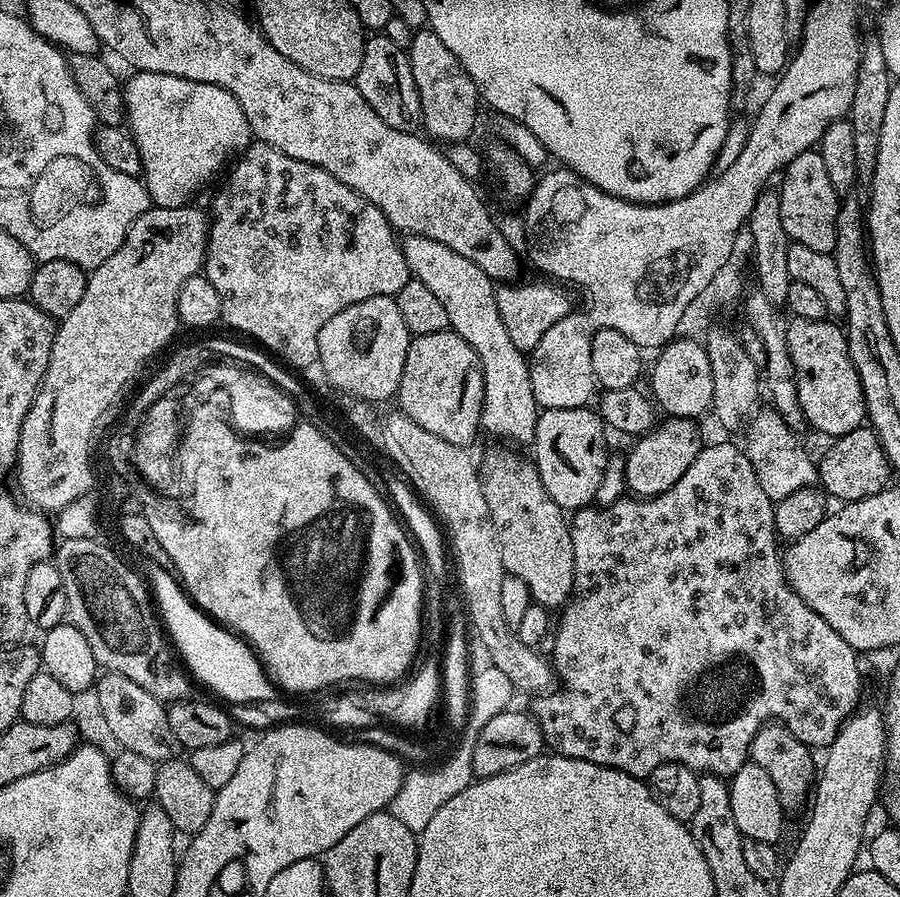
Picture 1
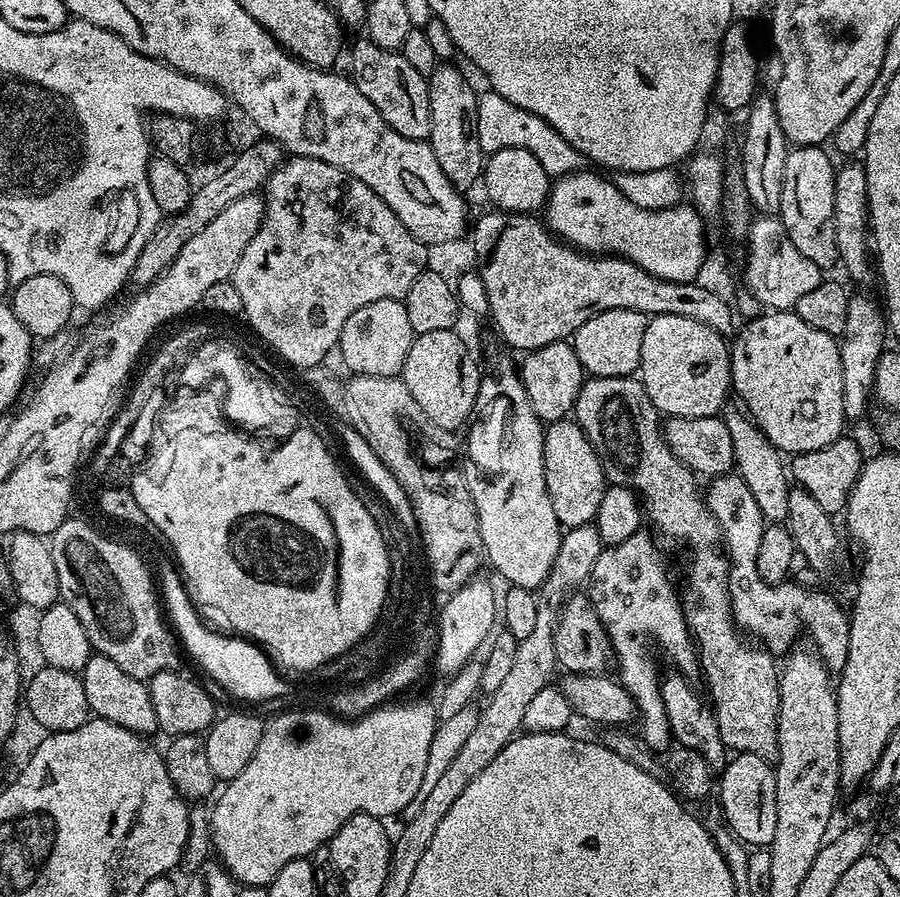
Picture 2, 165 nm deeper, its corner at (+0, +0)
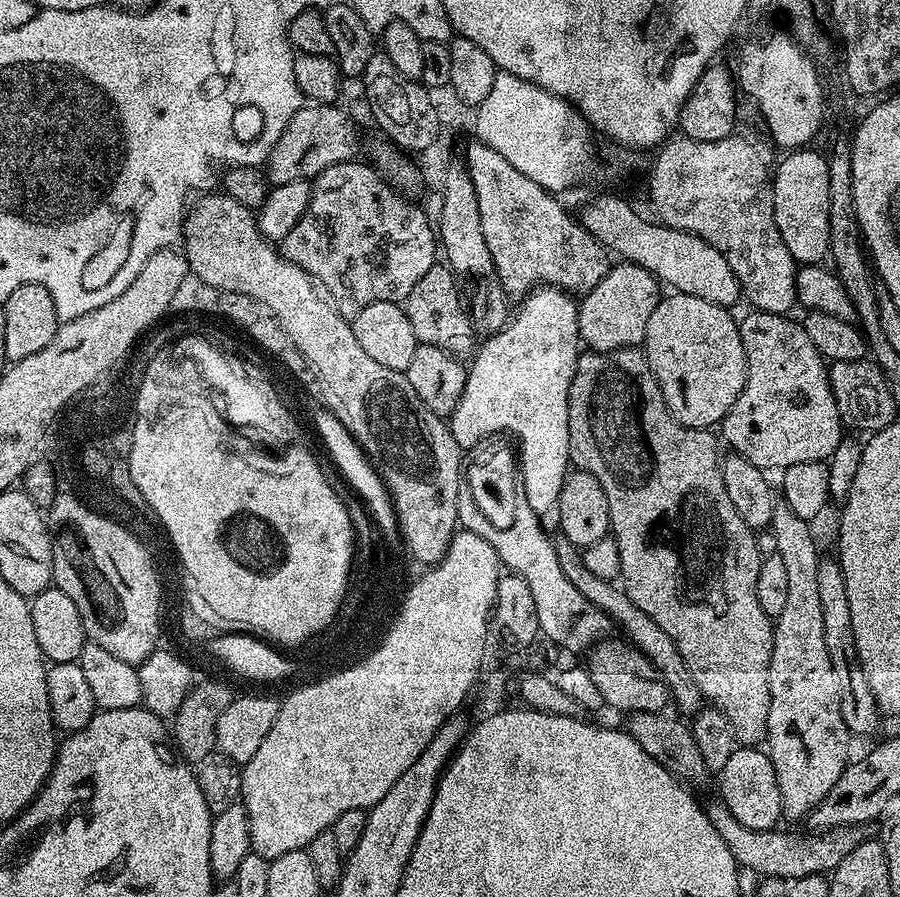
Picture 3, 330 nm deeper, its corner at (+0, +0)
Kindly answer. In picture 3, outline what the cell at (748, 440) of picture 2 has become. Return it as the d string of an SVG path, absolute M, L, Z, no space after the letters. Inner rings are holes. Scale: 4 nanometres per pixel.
M777 502L774 506L770 533L772 532L772 540L776 543L775 555L780 556L782 563L786 565L786 603L782 606L782 614L774 617L772 630L772 657L768 671L770 718L766 751L772 759L774 774L778 778L780 811L785 821L800 820L803 816L804 819L811 817L818 802L822 802L822 798L830 794L834 782L842 778L850 763L850 733L842 718L840 683L834 670L834 662L830 662L830 650L826 650L826 630L822 630L822 601L818 594L818 566L822 556L821 553L816 553L812 527L809 521L798 518L798 514L794 514L788 504Z

